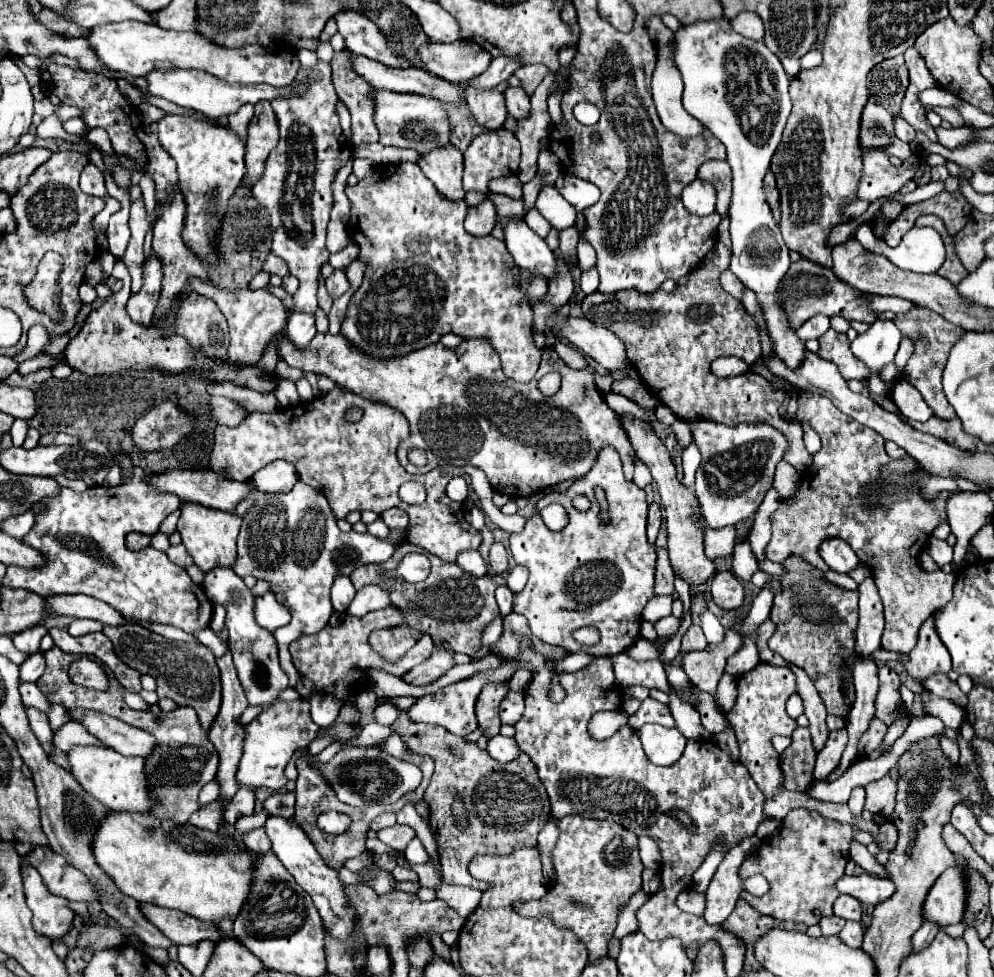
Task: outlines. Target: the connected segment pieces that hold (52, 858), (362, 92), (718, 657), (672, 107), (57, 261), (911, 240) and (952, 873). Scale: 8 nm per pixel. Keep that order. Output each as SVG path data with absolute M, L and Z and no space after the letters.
M38 846L34 852L28 854L28 862L30 862L30 866L34 866L40 872L40 876L44 878L44 884L50 888L52 894L58 894L66 900L82 900L82 902L96 902L98 900L98 892L94 890L90 880L80 870L68 866L66 860L58 854L54 854L52 850Z
M342 50L342 52L336 52L332 62L332 82L334 82L334 88L336 88L336 94L338 98L344 102L344 106L350 110L350 116L352 116L352 140L354 144L364 144L364 142L378 142L378 128L374 126L374 102L370 102L370 90L374 90L372 86L368 86L368 82L356 74L356 70L352 68L352 52L348 50Z
M726 630L720 644L708 644L706 650L696 650L682 656L682 668L688 674L690 682L700 690L708 692L716 700L716 686L724 674L728 656L732 656L742 646L742 638L734 630Z
M670 44L658 46L658 64L652 76L652 96L660 120L670 132L682 138L702 134L702 122L690 116L682 106L682 76L678 70L674 70L674 62L670 62Z
M48 252L38 266L38 274L24 290L24 298L30 302L30 306L34 306L38 312L44 312L58 322L62 320L60 290L58 290L60 272L62 272L62 256L56 252Z
M863 223L858 228L856 238L866 250L885 256L902 270L918 274L934 274L938 272L938 266L942 266L942 260L946 260L942 236L930 226L912 226L895 248L876 240L870 223Z
M954 866L948 868L932 886L932 890L926 896L924 902L924 918L930 922L940 924L942 928L946 928L948 924L956 924L962 922L962 914L964 914L964 906L966 906L966 872L962 866Z

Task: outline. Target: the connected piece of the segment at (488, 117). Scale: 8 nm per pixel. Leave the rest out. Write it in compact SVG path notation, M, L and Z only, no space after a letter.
M464 86L464 98L480 126L484 126L486 130L502 128L508 116L506 100L502 92L494 88L492 90L474 90L470 86Z

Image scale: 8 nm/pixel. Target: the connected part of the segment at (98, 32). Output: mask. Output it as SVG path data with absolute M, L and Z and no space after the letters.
M136 20L128 22L110 22L92 28L88 42L96 50L98 58L110 70L126 72L132 76L146 76L152 70L172 70L172 68L194 68L214 74L226 82L238 84L270 84L270 86L288 86L298 74L300 60L296 48L288 42L272 42L268 48L260 44L248 44L244 48L226 48L212 44L202 38L198 32L176 32L164 30L160 26L148 26Z

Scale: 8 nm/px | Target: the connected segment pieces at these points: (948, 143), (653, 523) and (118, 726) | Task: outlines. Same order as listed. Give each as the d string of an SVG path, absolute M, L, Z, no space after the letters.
M941 126L935 128L938 142L949 150L954 150L962 144L974 141L977 131L976 128L967 126L951 129L945 129Z
M650 504L650 510L648 510L648 540L650 542L656 540L656 534L658 534L660 524L662 524L660 506L658 504Z
M74 708L70 710L70 718L78 720L90 734L94 734L98 740L102 740L106 746L114 748L122 756L146 758L158 744L152 734L102 712Z

